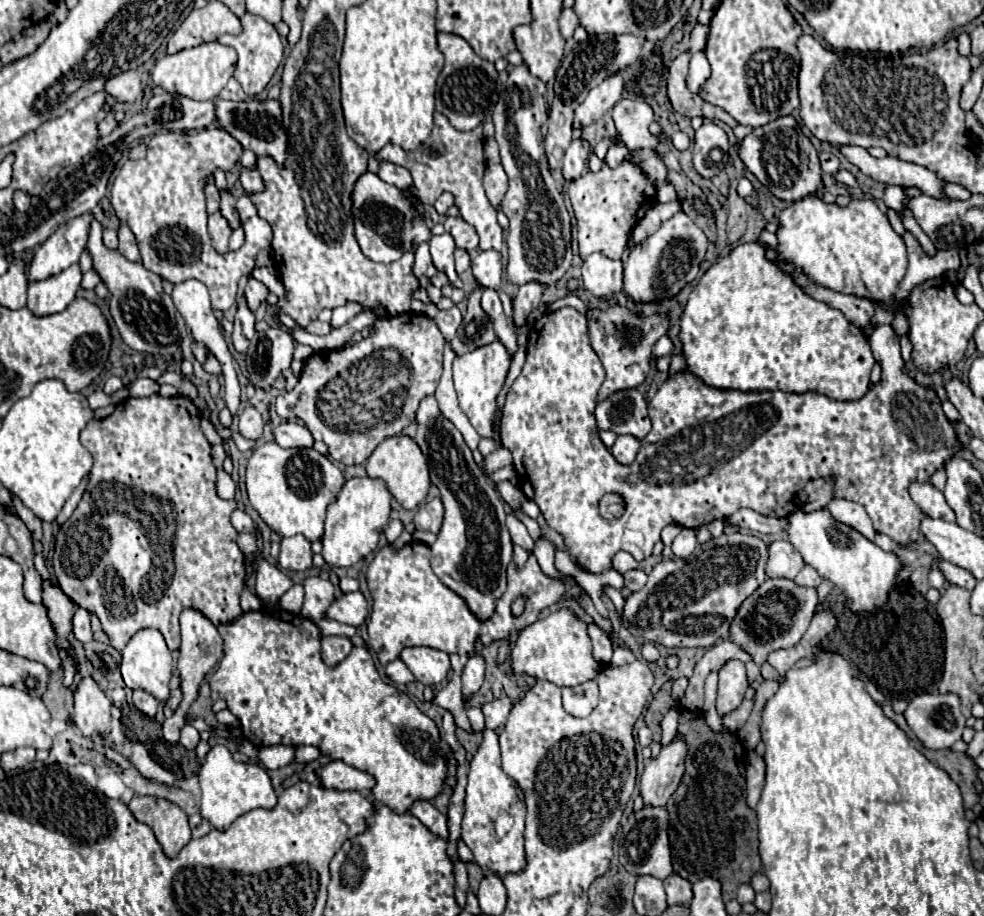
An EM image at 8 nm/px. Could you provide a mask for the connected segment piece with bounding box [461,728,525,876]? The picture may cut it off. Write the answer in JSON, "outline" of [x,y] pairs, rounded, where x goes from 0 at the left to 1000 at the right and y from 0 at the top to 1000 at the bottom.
{"outline":[[[491,797],[491,810],[485,817],[483,825],[477,832],[477,856],[475,856],[475,869],[473,869],[473,889],[468,897],[468,915],[477,924],[477,928],[483,934],[483,941],[489,948],[495,948],[507,956],[515,952],[527,952],[534,945],[534,928],[532,928],[532,910],[529,917],[521,910],[515,910],[509,919],[501,915],[499,895],[503,886],[515,884],[521,886],[525,880],[529,880],[529,871],[525,865],[525,856],[519,847],[515,847],[509,838],[507,828],[507,810],[505,801],[501,797]]]}

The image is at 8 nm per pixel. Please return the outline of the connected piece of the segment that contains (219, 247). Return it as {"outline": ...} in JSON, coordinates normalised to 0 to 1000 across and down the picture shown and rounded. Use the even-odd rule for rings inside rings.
{"outline":[[[221,231],[216,234],[216,238],[212,238],[212,255],[214,255],[214,262],[216,262],[216,271],[223,275],[223,277],[229,277],[233,271],[233,258],[235,258],[235,249],[231,245],[231,240]]]}

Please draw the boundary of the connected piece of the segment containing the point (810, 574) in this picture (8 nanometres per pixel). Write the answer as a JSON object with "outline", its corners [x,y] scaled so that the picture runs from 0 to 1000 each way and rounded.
{"outline":[[[818,618],[806,633],[814,640],[828,640],[828,642],[836,635],[836,631],[832,629],[832,624],[826,618]]]}

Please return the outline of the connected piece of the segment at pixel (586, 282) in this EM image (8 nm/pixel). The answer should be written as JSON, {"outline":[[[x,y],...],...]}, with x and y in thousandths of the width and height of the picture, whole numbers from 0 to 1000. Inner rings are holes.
{"outline":[[[603,275],[592,286],[592,312],[605,323],[621,325],[633,314],[633,286],[621,284],[611,275]]]}

